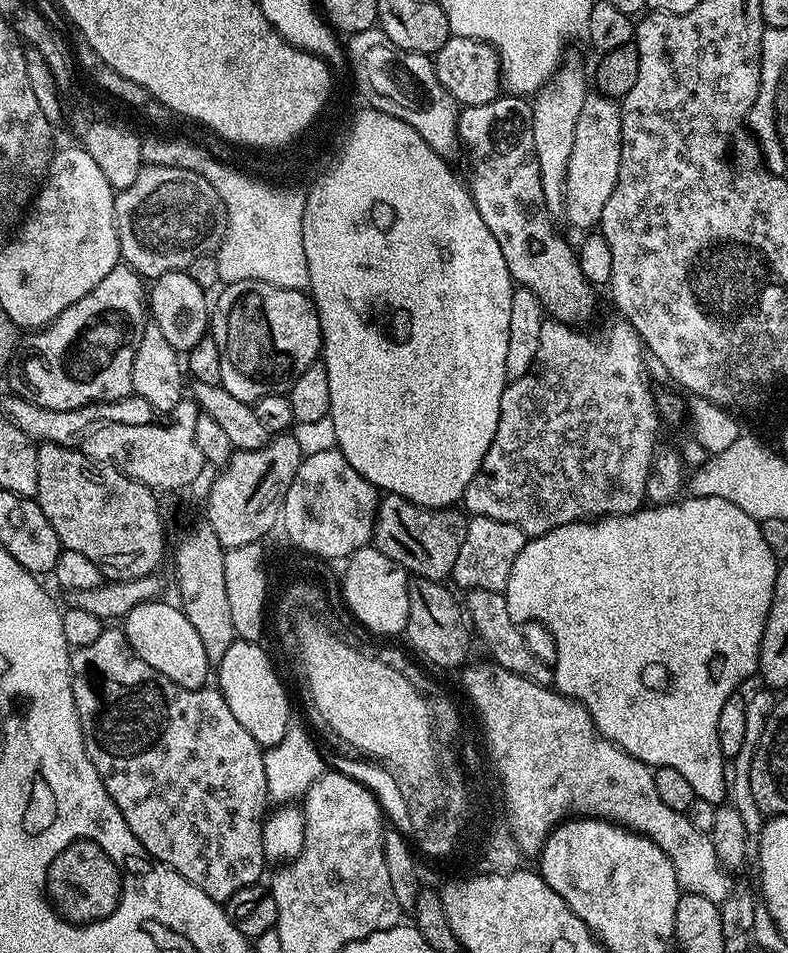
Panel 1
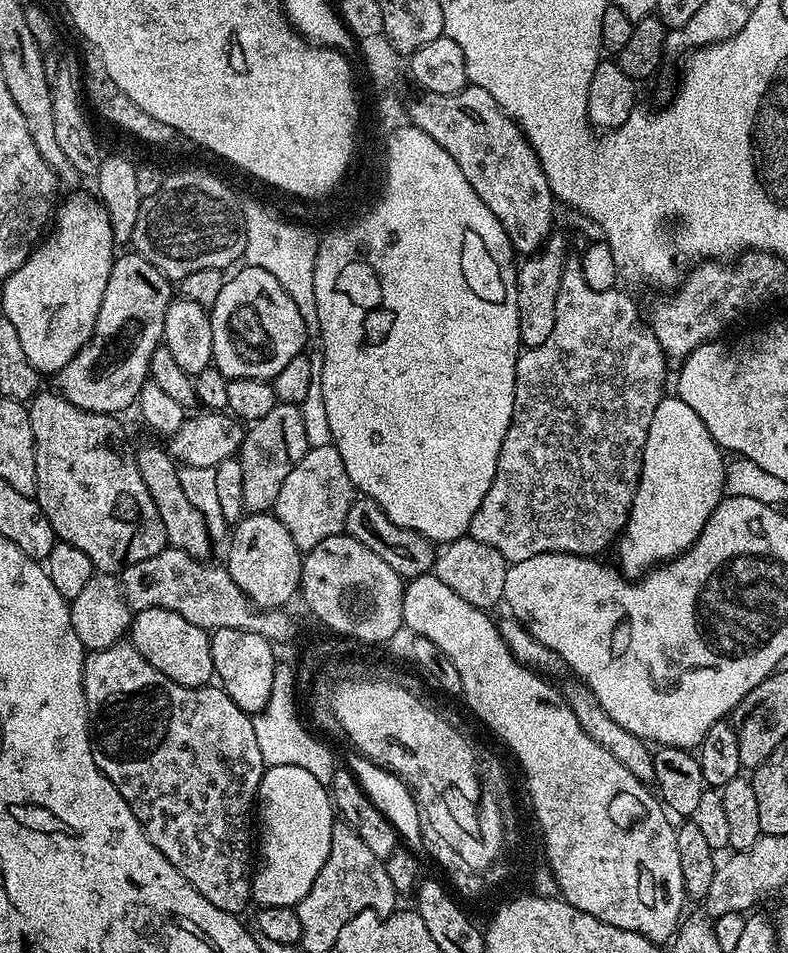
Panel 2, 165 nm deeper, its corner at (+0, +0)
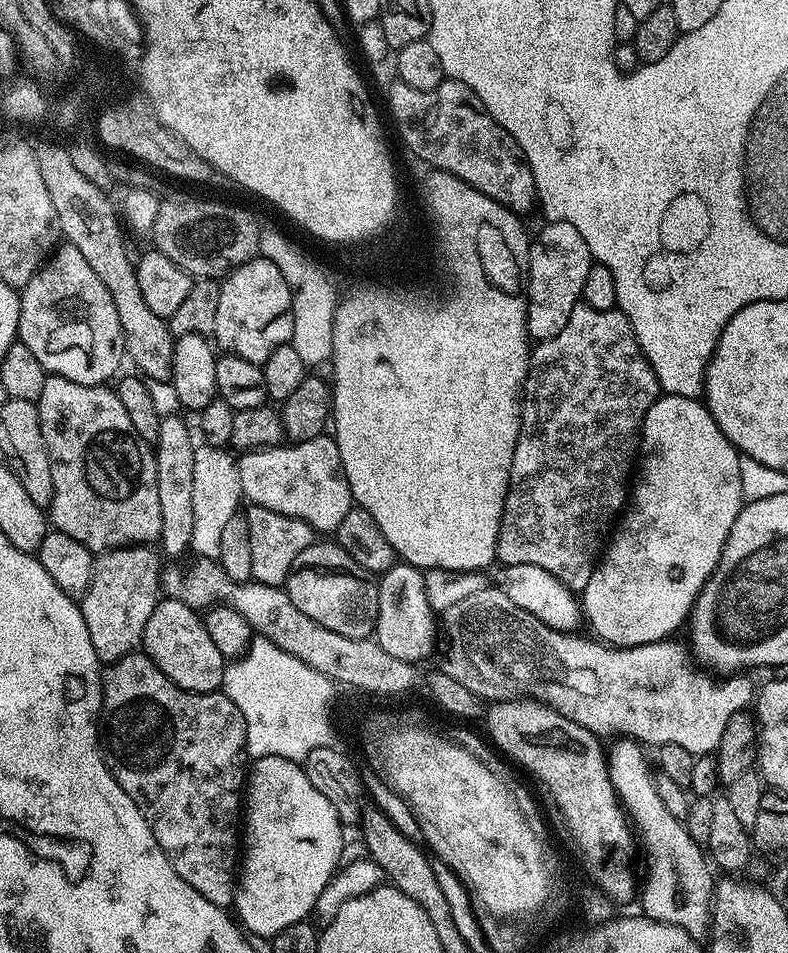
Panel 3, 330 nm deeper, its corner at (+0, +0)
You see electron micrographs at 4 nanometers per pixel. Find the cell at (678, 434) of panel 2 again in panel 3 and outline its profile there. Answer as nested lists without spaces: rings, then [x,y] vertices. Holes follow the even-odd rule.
[[[661,394],[654,406],[650,406],[640,432],[638,475],[631,485],[626,511],[619,517],[582,593],[583,615],[603,643],[633,648],[667,640],[676,634],[672,632],[685,627],[702,586],[714,566],[718,566],[730,526],[734,526],[734,518],[738,518],[746,503],[742,494],[741,459],[708,413],[708,405],[697,397]]]

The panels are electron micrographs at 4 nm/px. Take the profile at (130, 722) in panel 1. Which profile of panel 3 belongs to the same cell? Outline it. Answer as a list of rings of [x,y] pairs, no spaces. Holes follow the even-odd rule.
[[[140,650],[107,665],[102,676],[102,683],[104,707],[100,710],[101,721],[98,727],[102,733],[104,761],[112,772],[112,777],[118,782],[118,786],[122,786],[122,790],[126,790],[126,794],[130,794],[130,798],[138,806],[138,810],[142,810],[142,818],[146,818],[152,836],[158,842],[158,846],[162,846],[170,866],[174,870],[178,870],[181,878],[190,886],[194,886],[194,890],[198,890],[198,894],[202,894],[202,898],[214,902],[214,906],[219,908],[231,909],[238,887],[238,865],[242,860],[242,789],[246,784],[246,722],[242,718],[238,706],[234,706],[234,702],[230,702],[230,698],[220,690],[214,692],[182,690],[174,682],[170,682],[170,678],[166,678],[166,674],[162,674],[162,670],[158,670],[158,666],[154,666],[152,659],[145,656]]]

